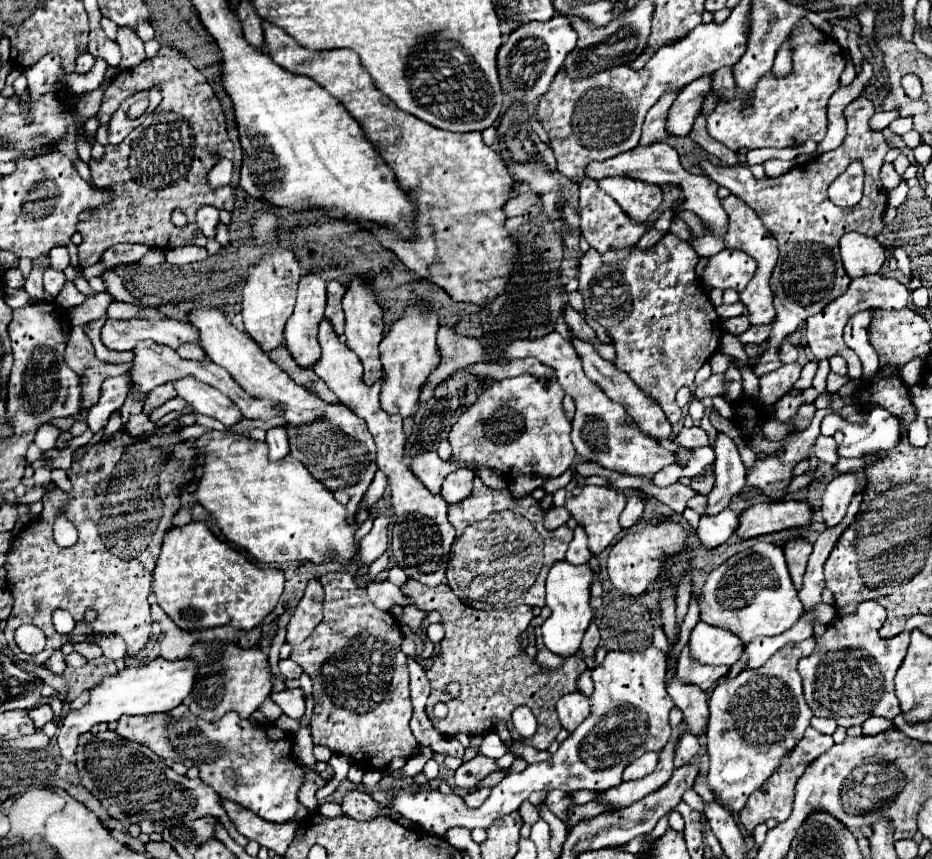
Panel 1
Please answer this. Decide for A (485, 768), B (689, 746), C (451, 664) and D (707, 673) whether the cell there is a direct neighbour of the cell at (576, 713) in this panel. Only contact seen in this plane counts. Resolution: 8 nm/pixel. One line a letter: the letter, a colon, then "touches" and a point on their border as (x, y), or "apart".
A: apart
B: apart
C: touches (555, 707)
D: apart

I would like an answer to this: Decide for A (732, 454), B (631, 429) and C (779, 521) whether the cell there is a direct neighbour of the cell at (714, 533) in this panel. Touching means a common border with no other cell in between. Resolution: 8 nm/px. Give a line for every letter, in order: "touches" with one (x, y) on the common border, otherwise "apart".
A: touches (717, 514)
B: apart
C: touches (736, 522)

